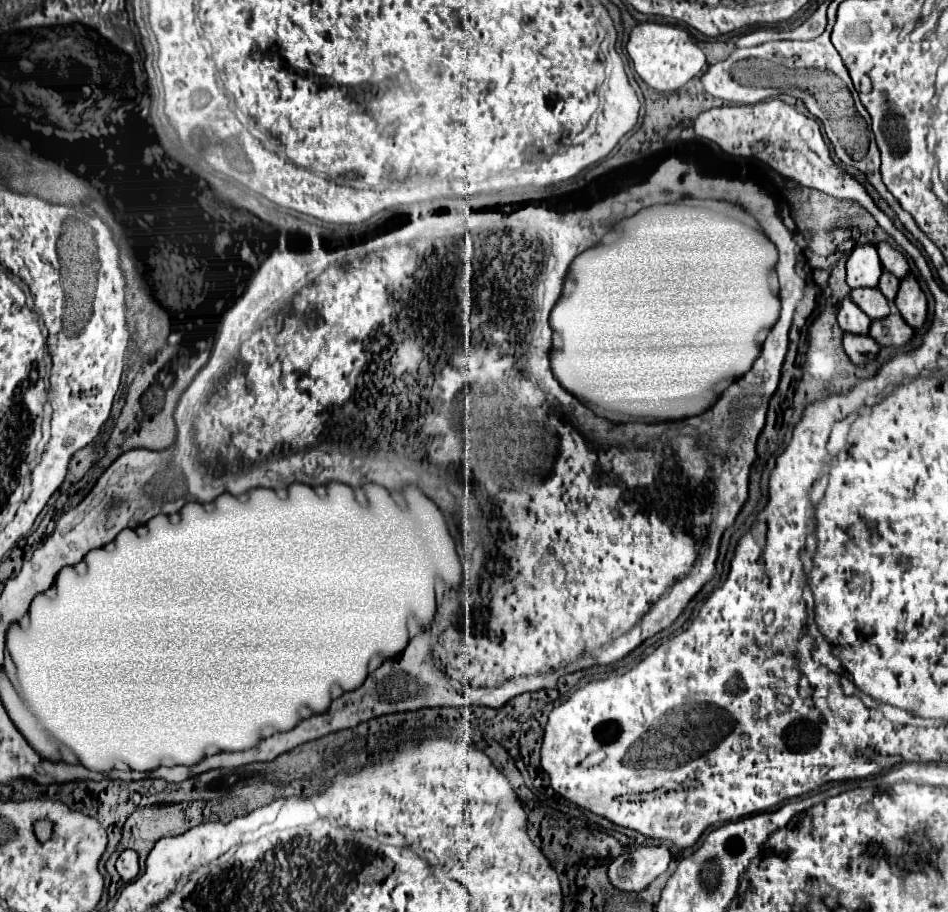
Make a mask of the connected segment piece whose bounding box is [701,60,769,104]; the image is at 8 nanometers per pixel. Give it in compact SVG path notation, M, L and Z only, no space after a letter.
M723 60L707 70L701 78L705 92L735 104L755 104L757 98L767 100L769 94L765 90L753 90L753 86L741 86L737 78L733 78L733 62Z

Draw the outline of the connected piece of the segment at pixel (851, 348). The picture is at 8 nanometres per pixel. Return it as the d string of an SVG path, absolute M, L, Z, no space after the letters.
M845 332L843 334L843 348L855 364L863 364L875 356L875 352L879 350L879 344L869 334Z

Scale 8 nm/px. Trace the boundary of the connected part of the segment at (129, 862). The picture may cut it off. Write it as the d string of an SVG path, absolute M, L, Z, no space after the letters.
M123 850L121 856L117 858L117 872L125 882L135 880L135 876L139 874L139 860L137 860L137 852L133 850Z

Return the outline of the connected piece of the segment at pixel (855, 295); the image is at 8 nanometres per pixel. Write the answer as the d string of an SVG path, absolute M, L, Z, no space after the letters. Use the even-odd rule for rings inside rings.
M855 288L855 290L851 290L851 298L853 298L853 302L857 302L857 306L861 306L861 310L871 320L883 318L885 314L891 312L889 302L881 294L879 288Z

